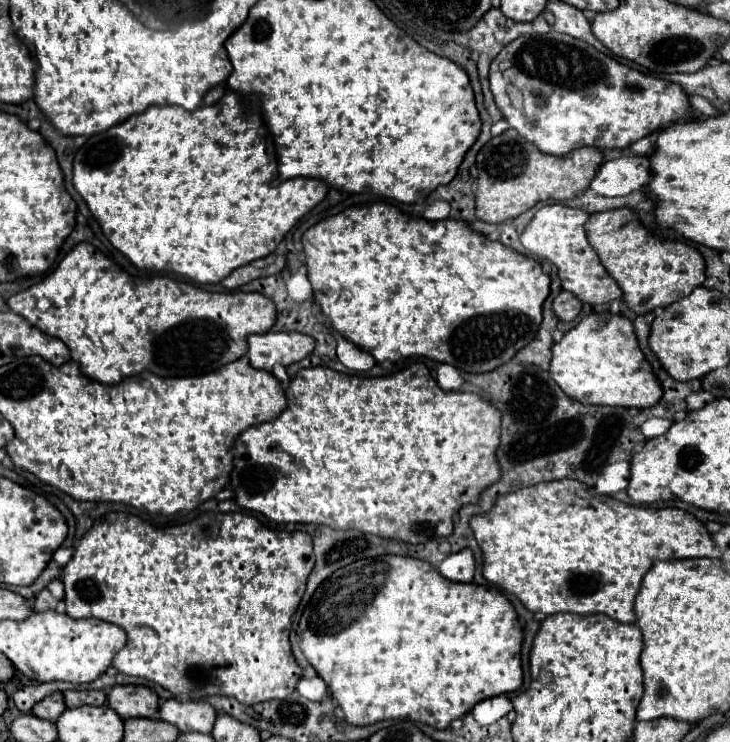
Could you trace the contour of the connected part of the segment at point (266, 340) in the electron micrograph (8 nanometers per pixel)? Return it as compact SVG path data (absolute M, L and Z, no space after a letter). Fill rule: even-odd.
M268 331L248 337L248 359L252 367L272 371L276 363L292 365L314 351L316 341L298 331Z

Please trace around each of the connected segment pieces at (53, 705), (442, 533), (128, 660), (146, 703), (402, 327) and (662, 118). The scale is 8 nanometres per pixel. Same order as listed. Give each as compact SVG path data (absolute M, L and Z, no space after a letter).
M52 693L48 697L44 697L40 703L34 705L32 713L40 719L56 722L62 713L66 711L66 703L64 703L64 695L62 693Z
M412 363L404 371L388 377L356 377L332 371L328 367L308 367L296 373L286 389L286 397L288 407L280 417L246 429L232 449L234 471L230 475L230 487L236 493L236 503L244 509L262 513L276 523L322 523L336 529L358 529L404 543L426 543L432 539L448 537L454 527L454 515L468 503L476 505L480 501L480 493L502 477L496 459L496 451L500 445L500 411L476 393L442 391L424 363Z
M112 511L102 515L94 521L92 529L82 537L80 545L74 551L74 557L64 567L64 587L66 587L66 613L70 617L96 617L102 621L110 621L114 625L120 625L126 635L128 643L124 649L120 649L114 657L114 667L126 675L132 677L146 677L154 683L160 683L174 695L182 695L188 699L204 699L210 695L226 695L234 697L244 705L254 705L270 699L284 699L294 689L302 675L300 665L296 663L292 649L290 649L290 623L292 615L306 591L306 579L314 567L312 557L312 537L304 531L296 533L274 533L268 527L264 527L256 517L246 513L204 513L196 517L190 523L172 525L172 527L152 527L144 519L136 515L128 515L124 511Z
M118 685L108 695L108 705L122 717L150 718L158 713L158 695L146 685Z
M374 201L368 205L356 205L348 207L338 215L326 217L314 227L310 227L304 237L304 255L306 255L306 265L308 265L308 279L314 289L314 301L320 305L322 313L328 317L332 329L336 329L342 337L348 341L356 343L360 349L368 351L378 363L382 361L398 361L402 357L430 357L440 363L450 363L460 371L470 371L470 373L484 373L496 369L500 363L506 363L526 347L538 333L538 327L542 323L542 305L546 297L550 295L550 275L544 271L542 263L520 255L518 251L502 245L500 241L488 241L482 239L478 233L474 233L464 221L458 219L442 219L442 221L426 221L422 217L408 217L402 213L396 205L390 205L386 201Z
M556 31L546 35L524 35L504 47L490 65L490 89L508 125L524 139L536 143L540 151L550 155L568 155L584 145L598 149L626 149L634 141L652 135L664 125L676 123L692 113L688 101L690 97L684 93L684 89L680 89L680 85L644 75L594 49L586 41Z

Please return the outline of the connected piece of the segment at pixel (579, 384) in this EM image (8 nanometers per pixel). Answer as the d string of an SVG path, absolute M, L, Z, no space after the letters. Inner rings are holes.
M610 311L582 317L576 327L554 343L550 375L568 397L580 403L644 409L656 405L662 397L662 385L638 347L632 321Z

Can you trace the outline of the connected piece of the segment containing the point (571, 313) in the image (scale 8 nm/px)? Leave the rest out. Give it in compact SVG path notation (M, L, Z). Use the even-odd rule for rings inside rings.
M562 291L554 299L554 311L560 321L572 321L582 311L582 301L576 295L572 295L570 291Z

